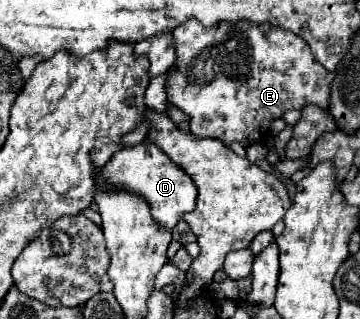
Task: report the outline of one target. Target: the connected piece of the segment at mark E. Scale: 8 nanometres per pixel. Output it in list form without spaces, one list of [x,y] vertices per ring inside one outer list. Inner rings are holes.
[[[185,21],[183,25],[179,25],[175,31],[173,31],[173,39],[175,39],[175,63],[173,63],[173,67],[167,71],[167,83],[165,83],[165,89],[167,89],[167,97],[169,97],[169,101],[175,105],[175,107],[179,107],[187,117],[189,117],[189,129],[191,129],[191,133],[195,135],[195,137],[215,137],[215,139],[221,139],[225,145],[229,145],[229,143],[241,143],[243,147],[247,147],[249,145],[249,141],[251,143],[257,143],[257,141],[261,141],[263,139],[263,135],[267,135],[267,131],[269,131],[269,127],[271,127],[271,123],[275,121],[275,119],[281,119],[283,115],[285,115],[285,111],[291,111],[291,109],[303,109],[303,107],[307,107],[307,105],[317,105],[317,107],[321,107],[321,109],[327,109],[327,105],[329,105],[329,91],[331,91],[331,81],[333,81],[333,77],[335,77],[335,73],[329,73],[323,65],[319,65],[315,59],[313,59],[313,55],[311,55],[311,49],[309,49],[309,45],[305,45],[303,41],[301,41],[301,37],[297,37],[297,35],[293,35],[291,31],[283,31],[283,29],[275,29],[275,27],[271,27],[271,25],[255,25],[249,21],[237,21],[237,23],[221,23],[221,25],[217,25],[217,27],[213,27],[213,29],[205,29],[199,21]],[[231,38],[236,38],[238,41],[237,47],[237,55],[239,55],[239,59],[235,59],[235,69],[233,69],[233,53],[227,49],[227,41]]]

